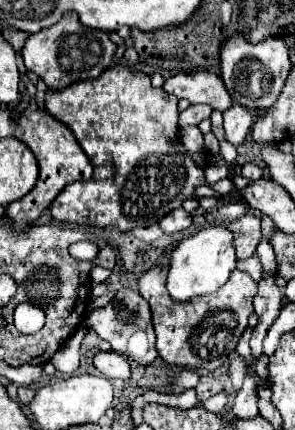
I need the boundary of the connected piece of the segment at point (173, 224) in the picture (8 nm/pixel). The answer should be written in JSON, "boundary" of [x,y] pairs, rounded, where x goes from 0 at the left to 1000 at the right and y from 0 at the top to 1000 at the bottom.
{"boundary":[[[600,486],[600,491],[580,491],[573,500],[559,500],[559,509],[546,509],[539,523],[559,542],[607,542],[654,523],[654,505],[627,486]]]}

